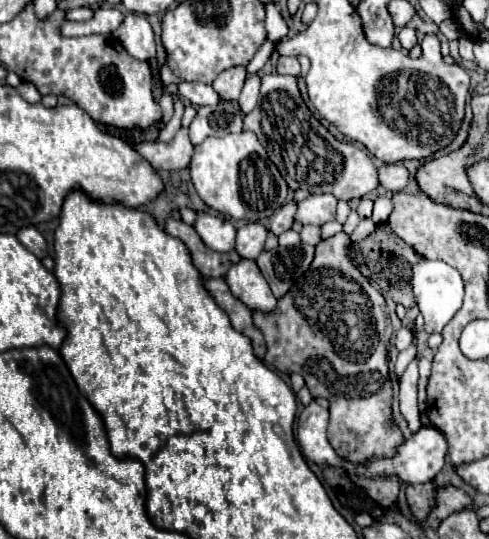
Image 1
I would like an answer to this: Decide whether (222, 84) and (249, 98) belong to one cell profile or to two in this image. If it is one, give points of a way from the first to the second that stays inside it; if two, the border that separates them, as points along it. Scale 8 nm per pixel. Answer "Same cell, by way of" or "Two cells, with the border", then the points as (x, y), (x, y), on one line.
Two cells, with the border (237, 102), (237, 100), (240, 98), (245, 80), (248, 78), (248, 75)

